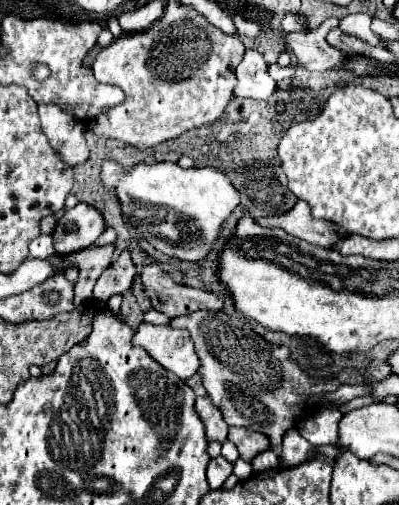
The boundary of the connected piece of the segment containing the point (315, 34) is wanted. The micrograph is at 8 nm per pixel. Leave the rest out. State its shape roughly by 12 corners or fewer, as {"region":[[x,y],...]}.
{"region":[[340,19],[308,33],[282,33],[306,69],[344,69],[346,53],[326,43]]}

